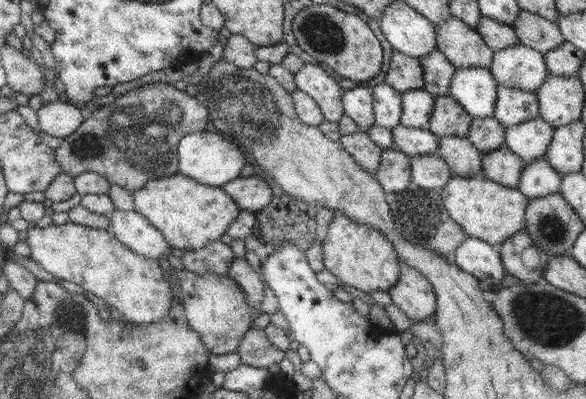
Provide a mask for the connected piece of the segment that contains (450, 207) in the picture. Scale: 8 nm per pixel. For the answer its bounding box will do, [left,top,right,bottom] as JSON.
[441,173,530,247]

